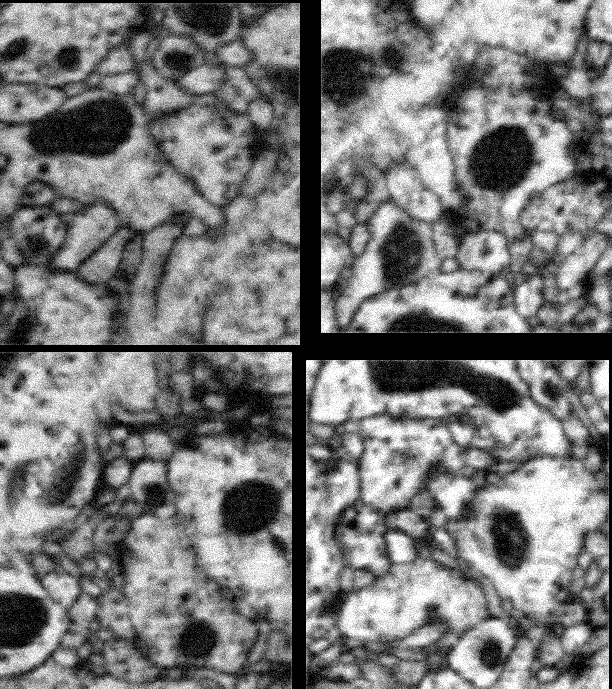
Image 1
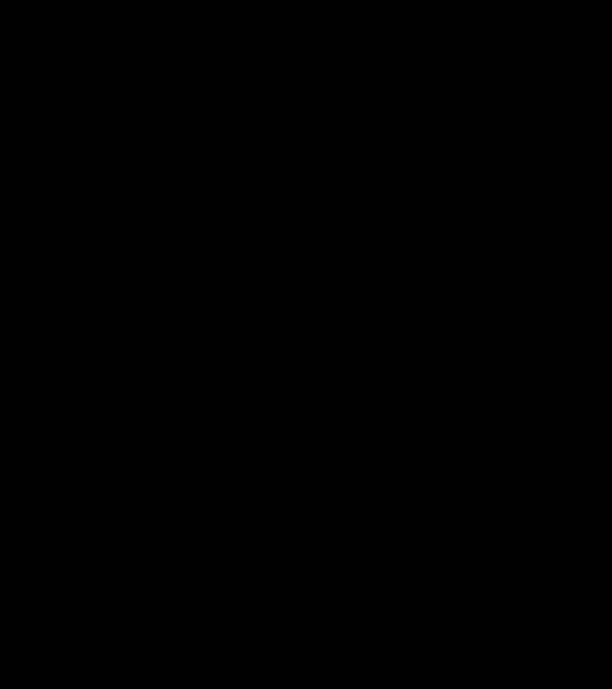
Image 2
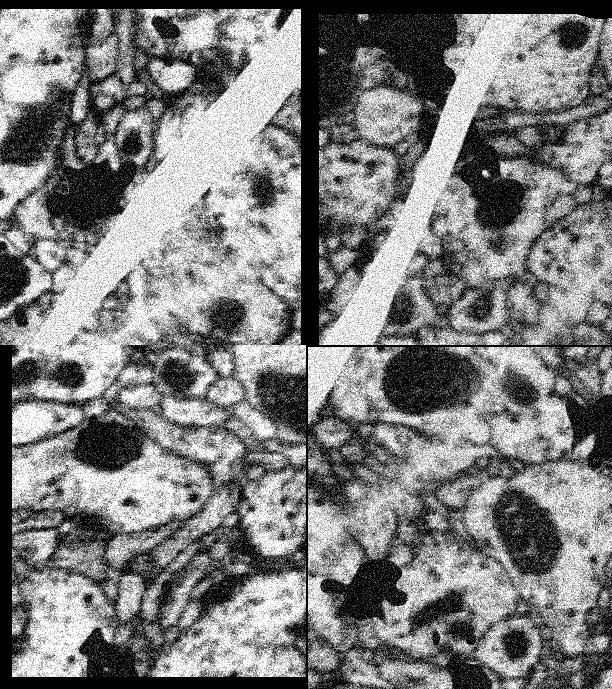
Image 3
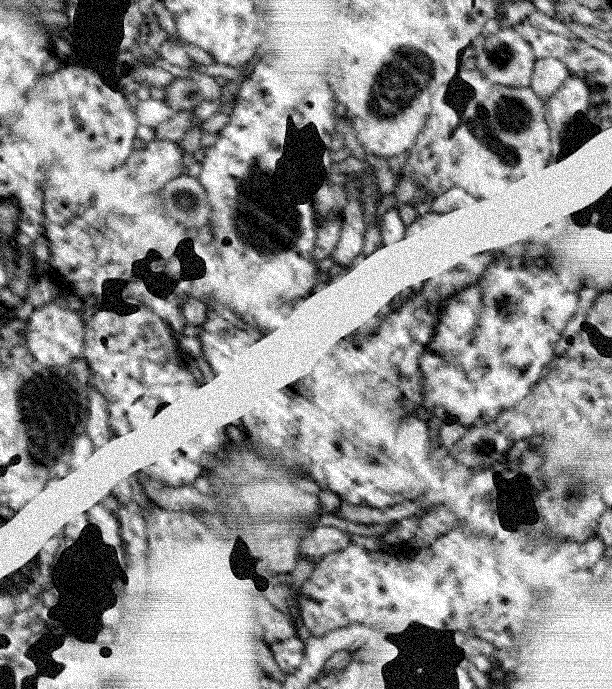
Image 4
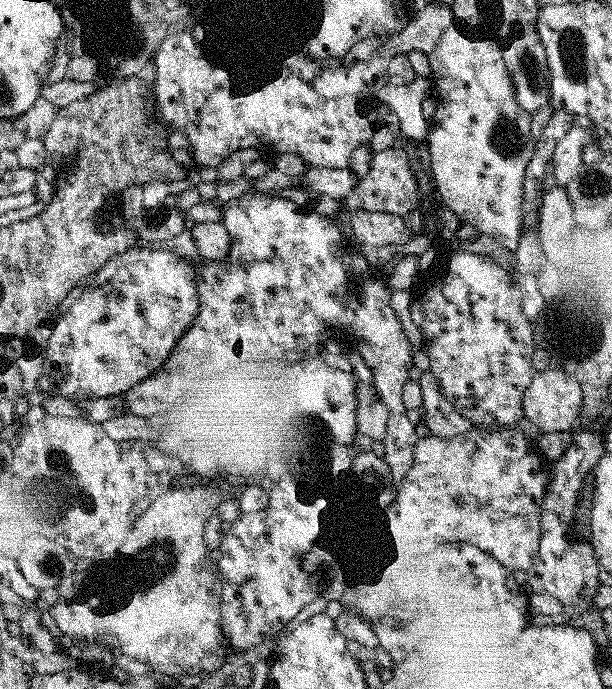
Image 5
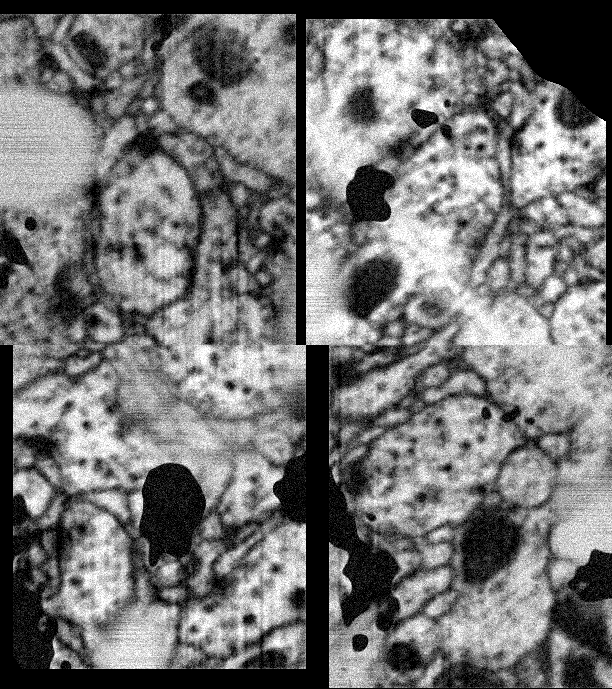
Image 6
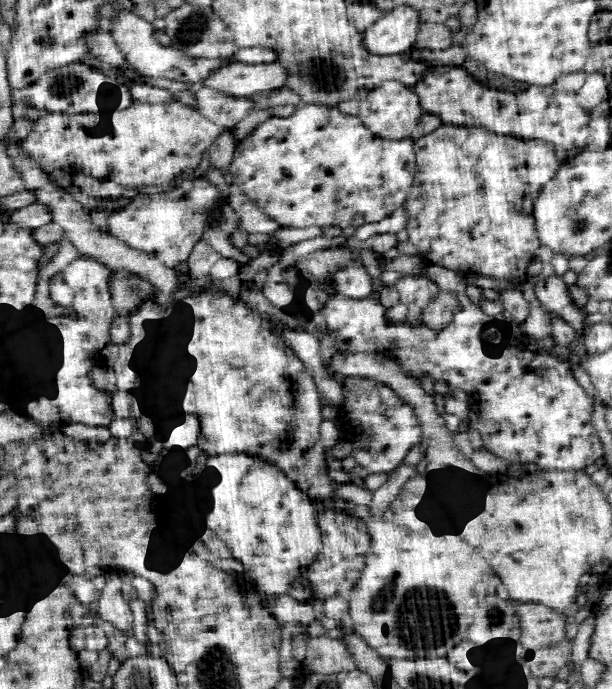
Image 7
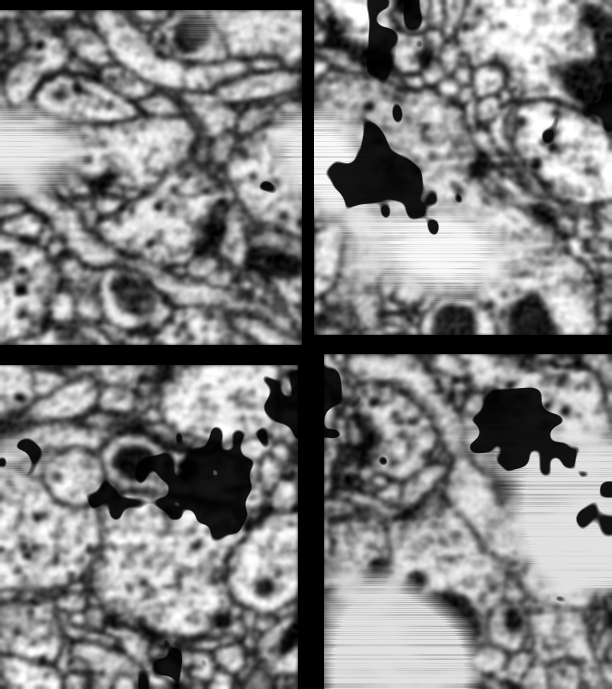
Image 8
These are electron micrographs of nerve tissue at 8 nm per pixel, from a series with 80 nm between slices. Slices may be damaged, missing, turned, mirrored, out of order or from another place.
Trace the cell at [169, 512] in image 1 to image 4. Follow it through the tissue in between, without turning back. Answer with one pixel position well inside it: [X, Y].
[479, 445]

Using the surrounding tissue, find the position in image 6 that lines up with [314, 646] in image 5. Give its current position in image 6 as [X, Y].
[533, 173]

